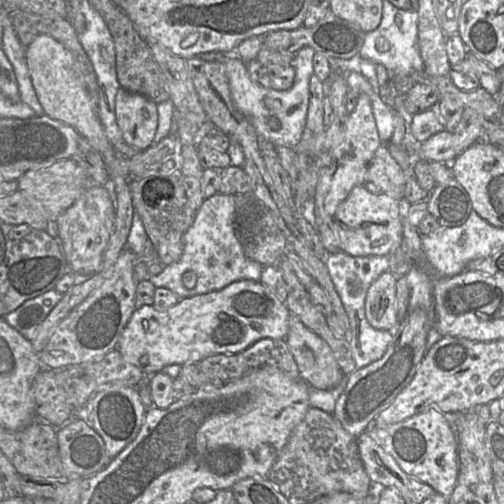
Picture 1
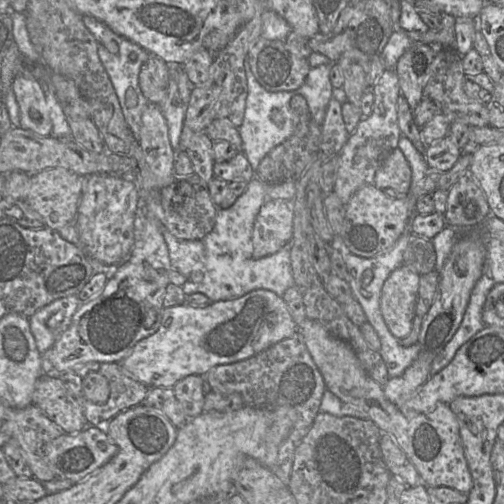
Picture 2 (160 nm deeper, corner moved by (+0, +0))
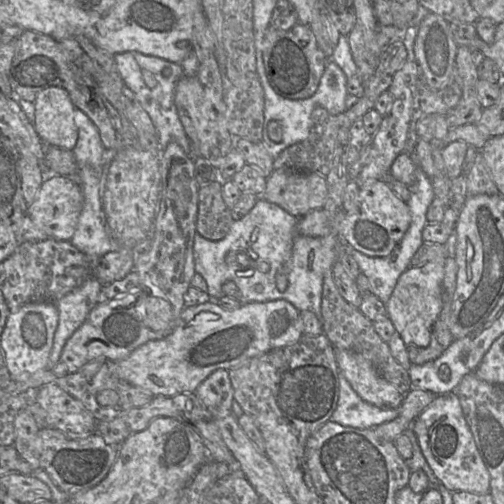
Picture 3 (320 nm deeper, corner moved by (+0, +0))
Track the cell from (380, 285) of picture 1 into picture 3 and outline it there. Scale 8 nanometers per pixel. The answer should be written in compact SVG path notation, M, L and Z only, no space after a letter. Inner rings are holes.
M446 252L446 258L444 260L431 262L430 264L427 264L426 266L423 266L423 267L411 267L411 266L408 267L407 270L400 276L400 278L393 290L393 293L391 294L390 299L386 303L386 310L387 310L388 318L391 320L398 335L401 337L401 339L407 346L416 345L418 347L427 347L430 344L432 327L433 327L434 323L436 322L436 320L438 319L438 317L442 311L442 307L443 307L443 285L442 284L443 284L443 278L444 278L445 262L446 262L447 258L448 257L447 257L447 252Z

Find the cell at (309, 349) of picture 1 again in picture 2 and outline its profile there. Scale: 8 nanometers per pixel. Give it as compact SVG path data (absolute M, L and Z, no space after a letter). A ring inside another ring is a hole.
M308 317L297 326L297 332L303 337L313 361L322 374L326 389L342 401L358 407L367 414L367 419L373 421L383 433L389 433L415 466L422 483L426 486L449 487L464 494L469 493L473 487L473 479L464 454L459 424L449 404L438 404L425 412L401 411L396 404L385 397L383 386L366 373L356 353L347 342L335 337L321 324Z

